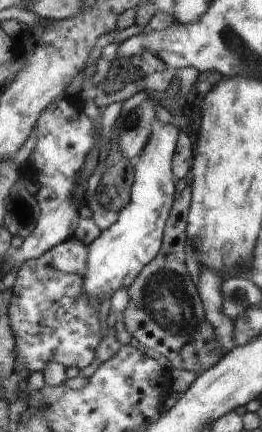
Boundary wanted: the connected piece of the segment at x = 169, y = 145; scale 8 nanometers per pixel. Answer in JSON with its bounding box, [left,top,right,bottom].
[83,123,178,307]

